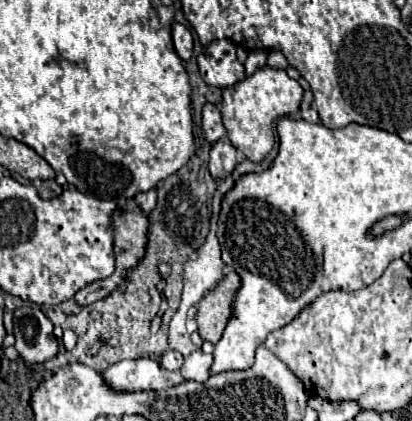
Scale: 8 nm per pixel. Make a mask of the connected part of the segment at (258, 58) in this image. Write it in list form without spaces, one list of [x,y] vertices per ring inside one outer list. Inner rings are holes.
[[[255,50],[255,52],[251,52],[244,63],[246,76],[251,76],[257,68],[261,68],[261,66],[265,66],[265,64],[267,64],[267,52],[265,52],[265,50]]]

